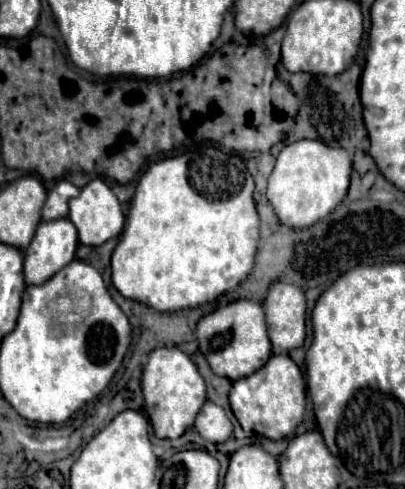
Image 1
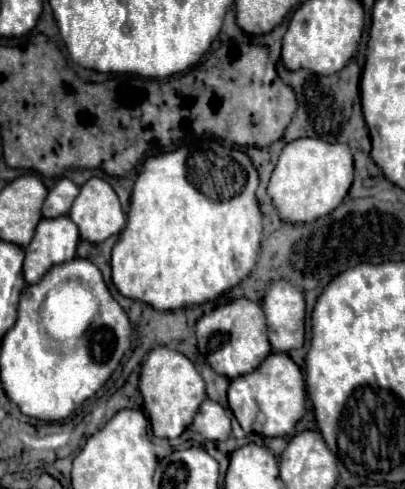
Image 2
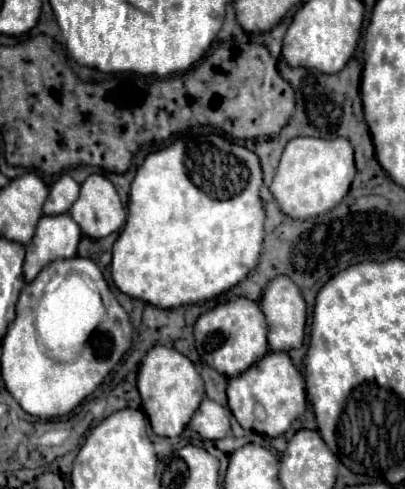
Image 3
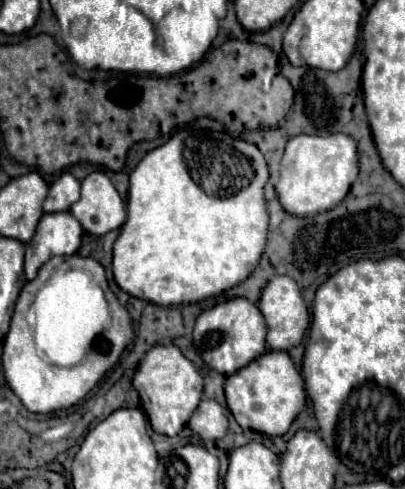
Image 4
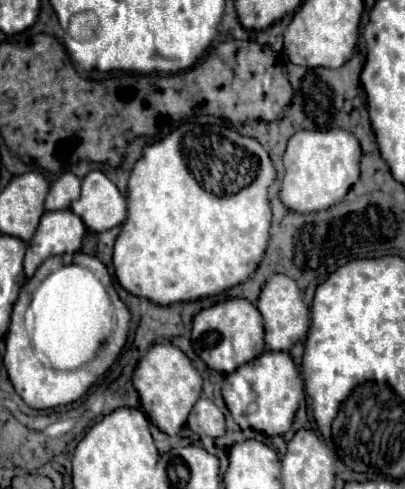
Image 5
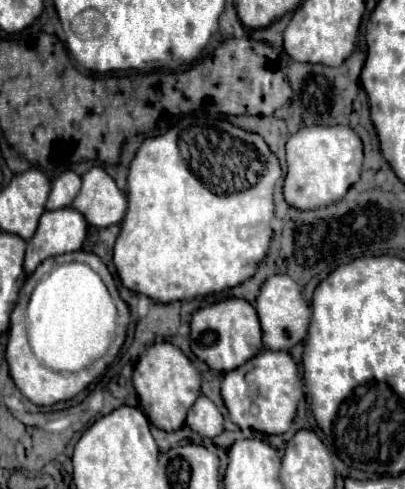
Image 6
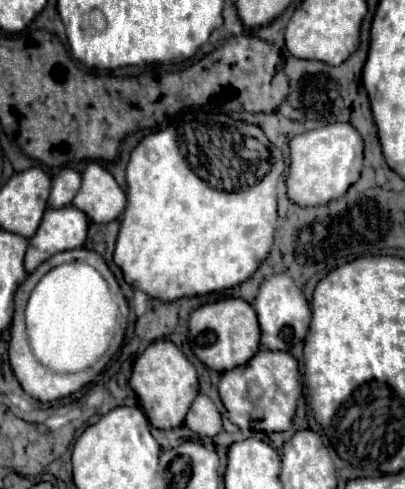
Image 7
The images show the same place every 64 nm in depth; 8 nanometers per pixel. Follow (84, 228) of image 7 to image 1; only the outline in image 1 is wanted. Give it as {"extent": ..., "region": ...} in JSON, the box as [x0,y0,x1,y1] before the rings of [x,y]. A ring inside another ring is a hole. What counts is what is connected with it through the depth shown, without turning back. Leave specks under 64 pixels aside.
{"extent":[24,218,78,284],"region":[[[68,218],[42,220],[24,254],[26,284],[42,284],[54,276],[64,264],[74,260],[78,248],[76,228]]]}

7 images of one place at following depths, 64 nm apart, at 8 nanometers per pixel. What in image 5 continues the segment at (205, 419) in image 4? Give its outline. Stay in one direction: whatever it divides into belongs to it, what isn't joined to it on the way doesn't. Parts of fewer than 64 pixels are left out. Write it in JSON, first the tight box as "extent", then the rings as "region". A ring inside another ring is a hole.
{"extent":[188,398,224,438],"region":[[[200,398],[188,416],[188,426],[198,436],[218,438],[224,434],[224,414],[216,408],[212,400]]]}

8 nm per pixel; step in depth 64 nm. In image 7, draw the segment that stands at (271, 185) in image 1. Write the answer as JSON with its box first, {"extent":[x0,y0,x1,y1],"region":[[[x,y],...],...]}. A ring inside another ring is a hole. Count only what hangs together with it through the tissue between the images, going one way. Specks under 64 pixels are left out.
{"extent":[286,122,364,206],"region":[[[334,122],[294,136],[290,142],[290,170],[286,178],[288,198],[298,206],[318,206],[346,194],[360,178],[364,164],[364,144],[356,128],[348,122]]]}

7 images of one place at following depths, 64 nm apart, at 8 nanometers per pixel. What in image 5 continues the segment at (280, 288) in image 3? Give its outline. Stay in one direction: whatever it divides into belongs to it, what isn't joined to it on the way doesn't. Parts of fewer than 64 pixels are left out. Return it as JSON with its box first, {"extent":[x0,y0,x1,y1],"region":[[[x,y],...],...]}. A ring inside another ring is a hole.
{"extent":[256,274,310,352],"region":[[[274,274],[264,284],[256,306],[264,318],[264,340],[266,340],[268,350],[288,352],[300,338],[306,336],[308,326],[310,326],[310,310],[302,300],[302,290],[286,274]]]}

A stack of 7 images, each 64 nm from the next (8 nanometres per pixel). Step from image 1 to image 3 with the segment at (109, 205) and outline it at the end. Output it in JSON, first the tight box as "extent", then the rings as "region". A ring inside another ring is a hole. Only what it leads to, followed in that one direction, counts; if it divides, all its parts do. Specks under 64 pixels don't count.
{"extent":[70,174,126,238],"region":[[[90,174],[82,188],[80,198],[72,204],[70,216],[90,238],[104,238],[122,230],[126,222],[126,210],[112,186],[102,174]]]}

